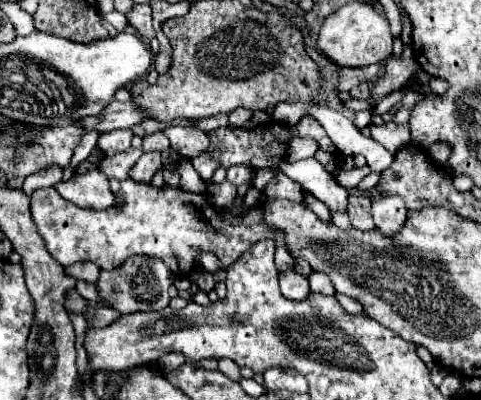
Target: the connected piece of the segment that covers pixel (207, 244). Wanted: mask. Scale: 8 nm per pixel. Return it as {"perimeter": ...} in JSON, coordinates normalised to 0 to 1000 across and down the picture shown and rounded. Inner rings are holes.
{"perimeter":[[[266,448],[266,453],[249,458],[249,478],[262,493],[262,513],[254,523],[245,513],[237,513],[237,523],[220,523],[220,533],[150,513],[112,468],[91,468],[91,473],[79,473],[67,483],[62,528],[67,528],[71,558],[79,563],[79,583],[96,603],[104,638],[121,658],[141,668],[162,653],[191,653],[208,673],[237,673],[237,668],[254,663],[254,653],[262,653],[262,643],[295,633],[295,638],[312,638],[312,643],[333,643],[358,683],[383,688],[395,673],[403,673],[412,628],[449,633],[462,653],[462,668],[474,668],[507,628],[516,628],[520,613],[528,613],[536,598],[553,598],[553,593],[565,598],[565,588],[549,568],[503,563],[503,538],[482,533],[486,513],[478,523],[457,528],[424,488],[399,488],[399,483],[378,478],[374,468],[362,473],[362,468],[345,463],[341,478],[324,478],[316,463],[299,463],[299,458],[283,458],[283,453]]]}

